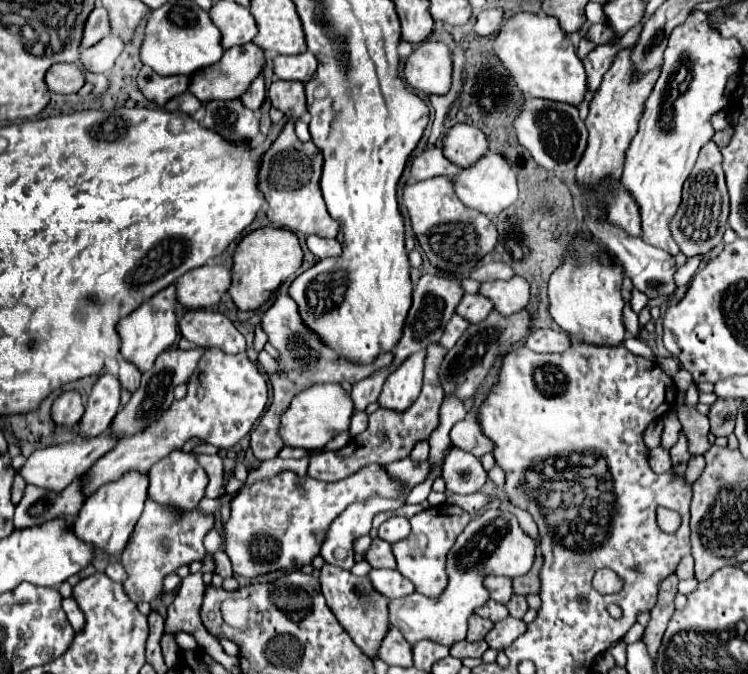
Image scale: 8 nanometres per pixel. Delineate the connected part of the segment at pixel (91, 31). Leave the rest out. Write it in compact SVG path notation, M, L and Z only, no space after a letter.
M96 7L84 27L84 39L82 45L90 47L94 43L98 43L102 37L106 37L110 33L110 17L106 17L106 9L104 7Z

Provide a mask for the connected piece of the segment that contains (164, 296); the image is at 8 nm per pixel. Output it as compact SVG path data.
M170 285L168 289L162 289L162 293L156 293L154 297L150 297L148 301L144 301L134 313L126 315L122 319L122 323L118 323L118 335L120 335L120 355L130 361L132 365L138 367L140 373L146 373L156 357L164 351L170 349L172 343L176 341L176 315L174 315L174 305L176 305L176 297L174 297L174 285Z

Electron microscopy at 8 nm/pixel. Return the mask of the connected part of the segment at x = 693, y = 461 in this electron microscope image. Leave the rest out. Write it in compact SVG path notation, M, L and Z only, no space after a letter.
M702 455L692 457L688 462L685 472L686 481L688 481L688 483L695 482L702 474L705 465L706 462Z

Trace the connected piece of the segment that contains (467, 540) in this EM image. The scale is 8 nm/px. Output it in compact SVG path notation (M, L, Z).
M486 509L482 515L474 517L466 529L458 535L454 547L446 555L446 575L448 585L442 595L426 597L412 593L402 599L390 601L390 623L398 627L404 639L414 645L420 639L432 639L442 645L452 645L466 637L468 619L474 615L476 607L486 605L490 599L484 579L490 575L520 577L526 575L534 563L538 541L532 539L518 523L518 519L500 509Z

